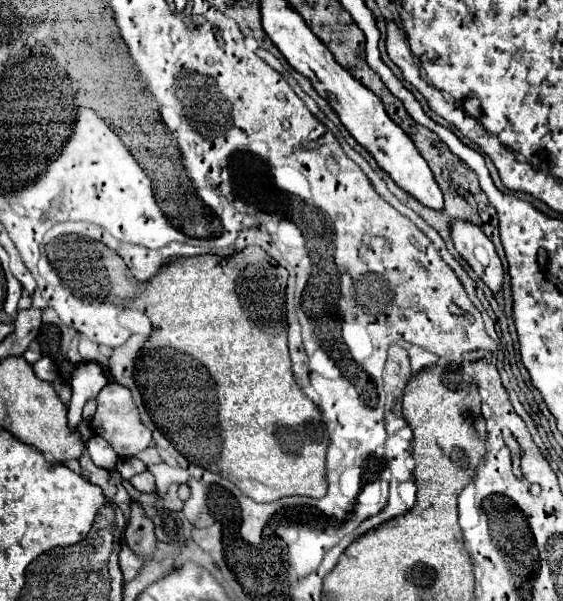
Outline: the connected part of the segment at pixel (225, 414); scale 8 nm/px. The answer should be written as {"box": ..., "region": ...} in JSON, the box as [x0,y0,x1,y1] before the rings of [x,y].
{"box":[45,235,329,503],"region":[[[63,235],[47,243],[45,249],[65,287],[95,287],[95,297],[137,309],[151,319],[153,333],[143,353],[137,357],[135,383],[151,421],[185,459],[211,473],[219,473],[235,483],[241,493],[259,503],[269,503],[287,495],[323,497],[327,493],[325,449],[329,445],[329,435],[325,433],[317,405],[305,397],[295,383],[287,351],[287,321],[283,317],[287,285],[285,267],[261,247],[251,245],[227,257],[173,257],[153,279],[141,283],[129,275],[123,259],[103,243],[77,235]]]}

